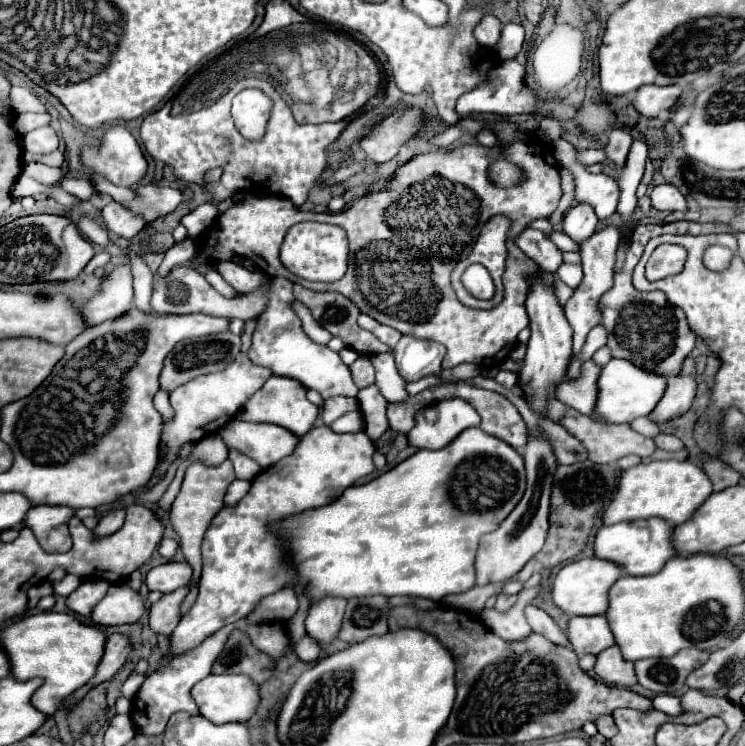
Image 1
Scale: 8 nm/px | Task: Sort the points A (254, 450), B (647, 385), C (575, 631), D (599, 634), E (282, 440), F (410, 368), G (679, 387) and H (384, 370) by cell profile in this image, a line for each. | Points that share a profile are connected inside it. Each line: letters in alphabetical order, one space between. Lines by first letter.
A E
B
C D
F
G
H

